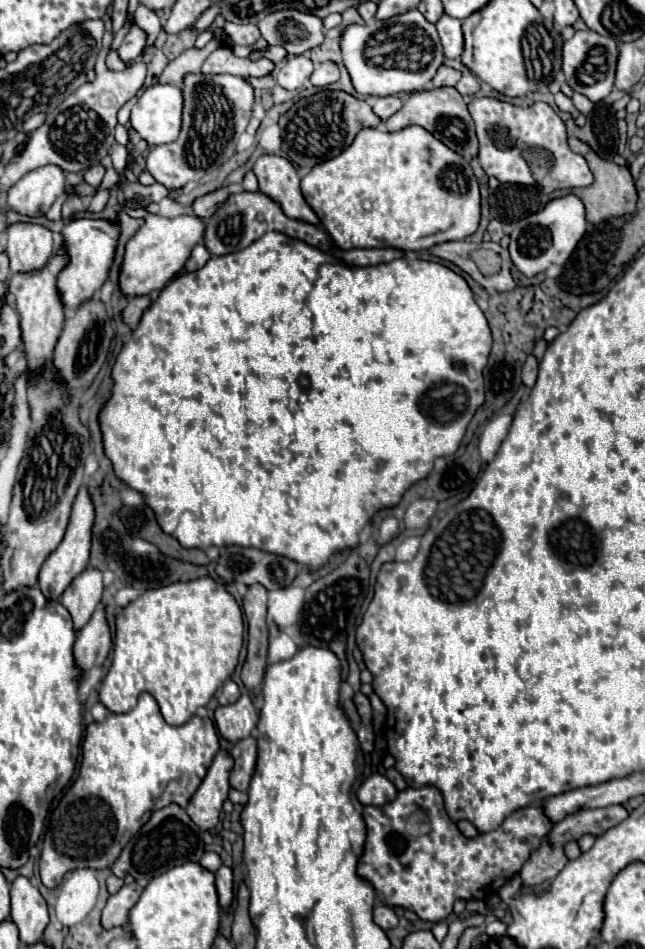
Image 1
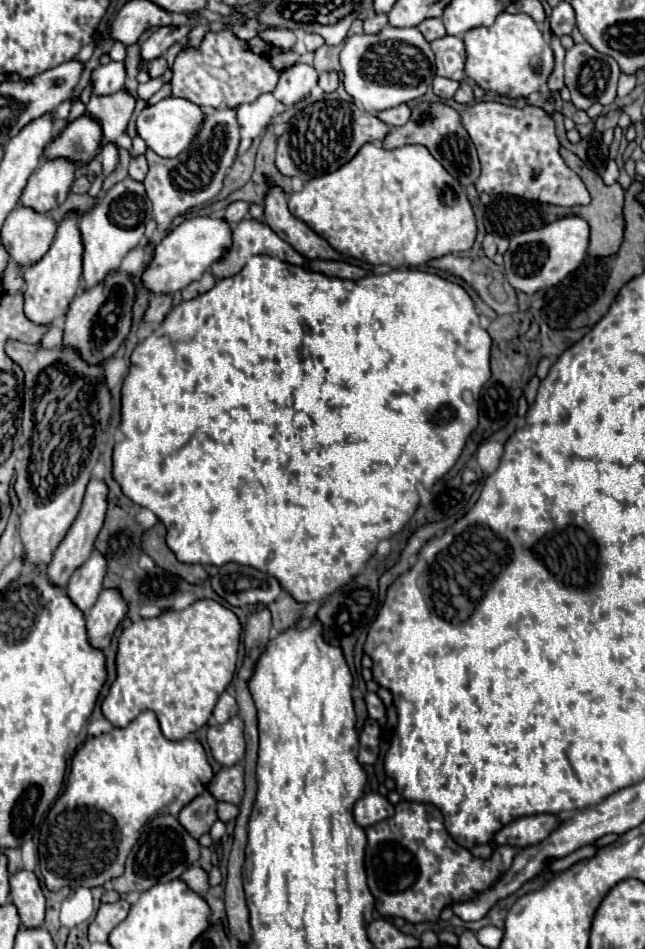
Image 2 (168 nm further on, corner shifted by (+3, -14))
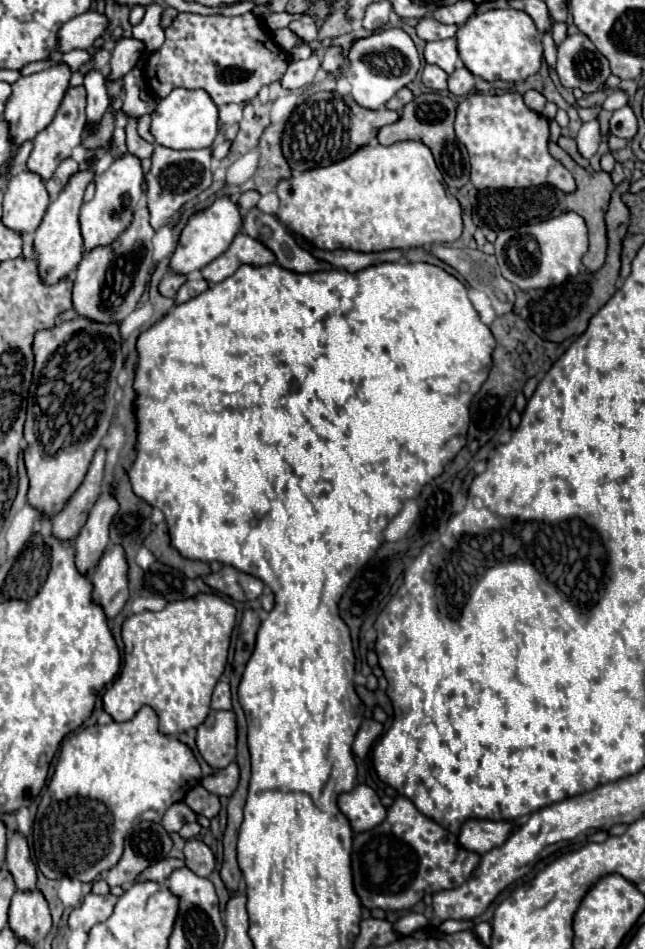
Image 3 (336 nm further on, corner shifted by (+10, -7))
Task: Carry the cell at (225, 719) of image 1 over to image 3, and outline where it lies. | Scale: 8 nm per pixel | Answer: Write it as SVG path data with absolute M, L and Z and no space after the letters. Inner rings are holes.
M218 710L210 724L198 726L196 748L214 770L226 768L236 758L237 725L234 712Z

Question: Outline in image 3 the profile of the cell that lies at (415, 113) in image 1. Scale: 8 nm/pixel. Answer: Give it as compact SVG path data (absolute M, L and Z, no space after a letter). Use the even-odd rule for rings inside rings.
M438 92L420 94L402 110L400 120L396 124L388 124L388 126L380 128L378 142L382 146L390 146L400 140L418 140L418 142L426 144L432 150L438 170L442 172L448 188L460 190L462 186L466 186L470 182L470 160L468 160L466 150L462 148L462 144L458 142L458 138L454 134L454 114L456 114L456 102L452 102L448 96L442 96Z

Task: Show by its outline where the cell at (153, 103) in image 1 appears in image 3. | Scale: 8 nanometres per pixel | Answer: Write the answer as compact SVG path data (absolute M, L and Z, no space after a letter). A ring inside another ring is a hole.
M174 88L164 100L158 102L156 112L152 114L152 134L156 142L166 148L174 150L208 148L212 146L218 134L218 106L204 90Z

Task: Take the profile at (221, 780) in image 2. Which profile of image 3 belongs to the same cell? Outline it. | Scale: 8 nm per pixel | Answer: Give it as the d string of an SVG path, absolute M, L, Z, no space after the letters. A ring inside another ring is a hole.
M232 762L228 764L228 768L202 778L202 786L218 796L230 796L238 786L238 764Z

